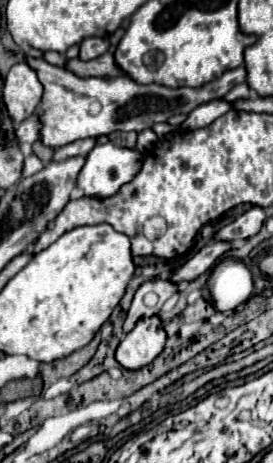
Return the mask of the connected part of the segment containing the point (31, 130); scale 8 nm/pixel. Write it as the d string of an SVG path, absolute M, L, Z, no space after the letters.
M32 115L30 119L26 119L18 129L16 129L16 137L18 137L18 143L34 143L38 141L38 129L40 129L40 123L36 119L36 115Z

